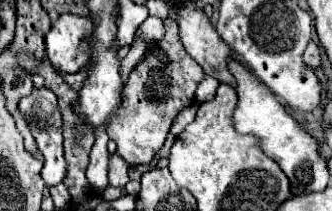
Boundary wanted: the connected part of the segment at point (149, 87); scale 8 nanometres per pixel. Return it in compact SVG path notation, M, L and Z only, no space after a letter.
M173 18L165 20L165 36L159 46L169 56L169 64L161 64L155 56L147 54L143 62L135 66L123 88L123 102L117 110L117 116L113 118L113 122L109 122L107 128L109 138L117 144L117 154L131 166L149 164L155 158L169 134L173 118L183 108L191 106L197 84L205 78L201 66L189 54L185 54L179 38L179 26Z

